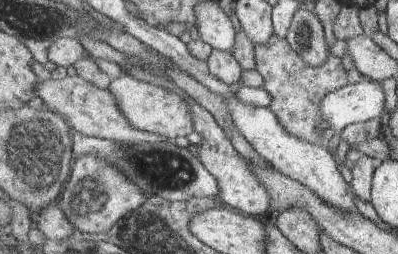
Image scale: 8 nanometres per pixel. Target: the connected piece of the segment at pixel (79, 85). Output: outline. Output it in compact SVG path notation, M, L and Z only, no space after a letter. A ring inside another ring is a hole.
M76 74L64 75L57 79L40 79L38 82L38 95L43 99L44 105L58 111L70 122L77 133L87 137L96 137L120 144L144 144L144 142L168 142L169 139L160 134L154 134L144 130L138 130L130 124L129 119L122 114L117 99L109 89L102 89L93 82Z

